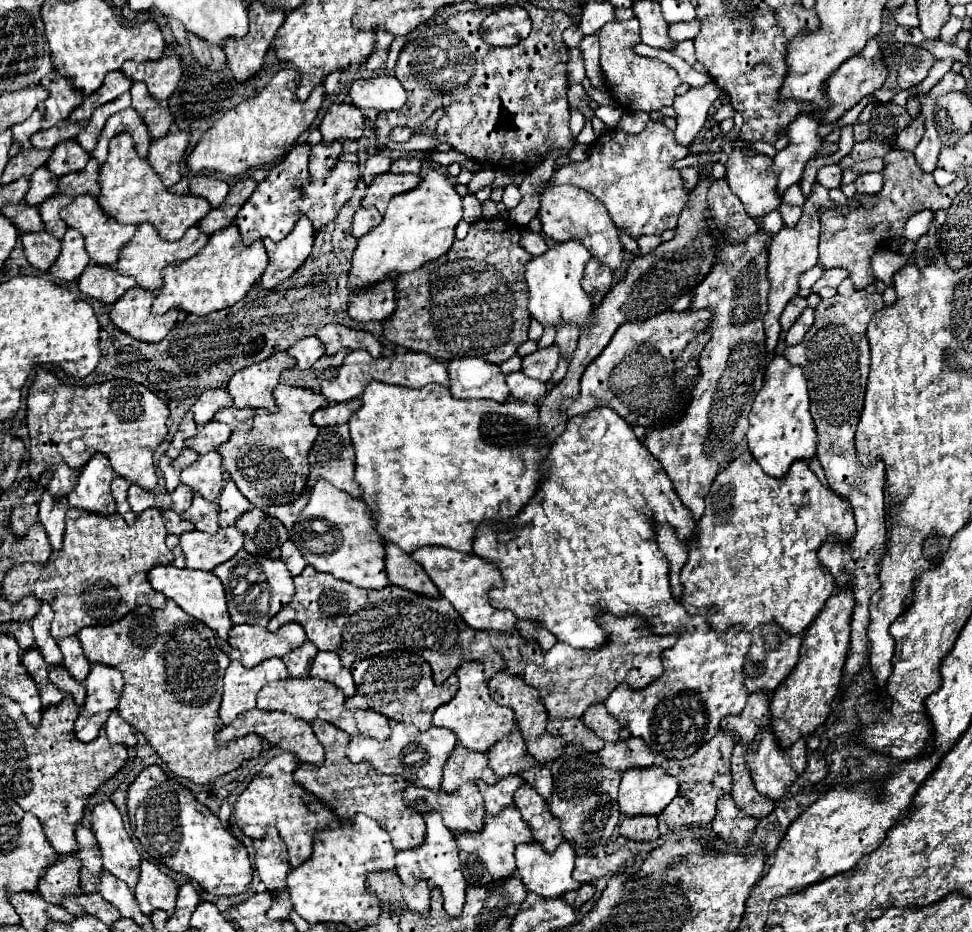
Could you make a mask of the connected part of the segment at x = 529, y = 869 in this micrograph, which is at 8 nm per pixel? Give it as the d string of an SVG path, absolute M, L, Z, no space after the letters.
M562 839L560 847L556 847L556 851L552 855L548 855L548 851L544 851L544 847L540 847L540 843L536 843L536 841L516 845L516 869L518 869L518 875L524 881L526 889L534 891L542 897L560 897L562 893L580 887L580 883L576 883L572 879L574 847L566 839Z

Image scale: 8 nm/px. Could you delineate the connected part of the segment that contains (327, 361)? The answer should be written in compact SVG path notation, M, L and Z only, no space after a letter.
M338 351L336 355L322 355L320 361L314 363L314 369L326 369L326 367L340 367L344 361L344 355L348 355L348 351Z

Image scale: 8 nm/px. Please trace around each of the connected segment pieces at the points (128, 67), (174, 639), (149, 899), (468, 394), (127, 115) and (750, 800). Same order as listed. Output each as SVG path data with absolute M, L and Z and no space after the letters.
M172 53L166 57L160 57L152 63L136 63L128 61L124 63L122 71L134 81L144 81L148 85L148 91L158 101L166 101L178 87L178 81L182 77L182 59L180 55Z
M170 599L166 601L164 609L140 605L116 623L100 627L82 627L78 631L84 655L92 663L112 665L124 675L126 683L118 703L120 717L148 739L150 747L158 753L158 757L176 777L186 777L198 785L210 783L226 775L228 771L240 767L244 759L258 757L262 751L262 739L258 735L246 735L244 739L232 739L228 743L220 743L214 739L216 731L222 729L218 707L222 697L222 677L230 663L230 657L216 645L214 637L216 635L210 627L192 619L192 615L184 613Z
M144 859L140 863L140 879L134 895L144 915L150 915L154 909L164 909L166 913L172 913L176 907L176 893L176 883L152 861Z
M460 357L448 363L450 393L456 399L506 401L510 391L498 365L476 357Z
M132 107L112 115L104 129L102 129L102 135L100 135L100 141L96 145L96 151L92 151L92 157L96 157L96 161L102 165L106 161L106 155L108 155L108 141L118 135L118 133L130 133L134 137L134 143L136 143L136 151L140 157L146 157L148 155L148 147L150 147L150 141L148 139L148 129L144 127L144 121L140 119L140 115L136 115L136 111L132 111Z
M736 743L732 753L732 797L736 805L752 817L768 815L776 803L766 795L760 795L752 783L752 773L746 767L746 747L744 743Z

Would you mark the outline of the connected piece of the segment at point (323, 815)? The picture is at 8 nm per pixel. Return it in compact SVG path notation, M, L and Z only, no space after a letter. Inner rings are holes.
M280 753L272 761L268 761L258 775L250 781L250 785L238 795L234 803L234 821L238 829L250 839L262 839L266 827L276 827L282 841L288 845L290 865L298 867L312 855L312 837L324 827L336 829L340 827L340 819L328 811L324 803L320 803L314 795L302 789L294 779L292 771L298 767L298 759L292 753ZM312 797L312 799L310 799Z

